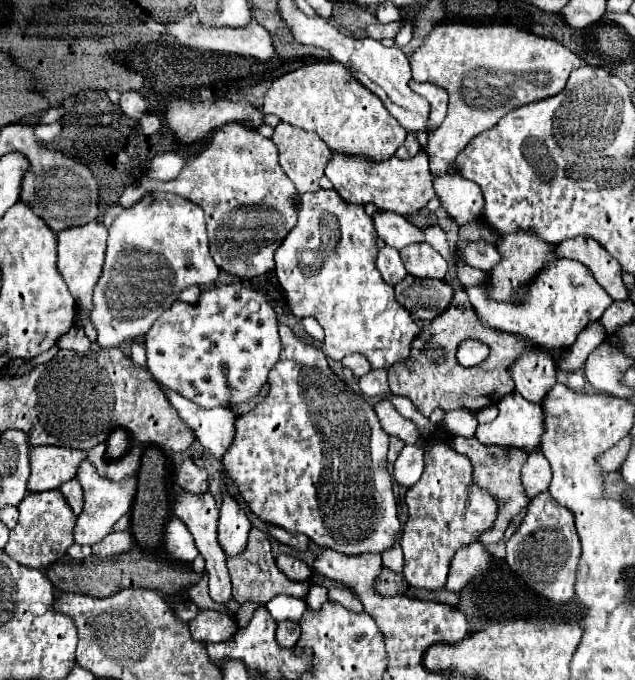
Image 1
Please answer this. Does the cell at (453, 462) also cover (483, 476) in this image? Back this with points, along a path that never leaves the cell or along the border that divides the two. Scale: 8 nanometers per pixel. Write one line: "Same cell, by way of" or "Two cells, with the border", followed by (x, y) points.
Two cells, with the border (452, 447), (456, 452), (470, 458), (473, 466), (474, 482), (480, 488), (490, 491), (491, 495), (499, 498), (498, 517), (494, 527), (487, 531)

